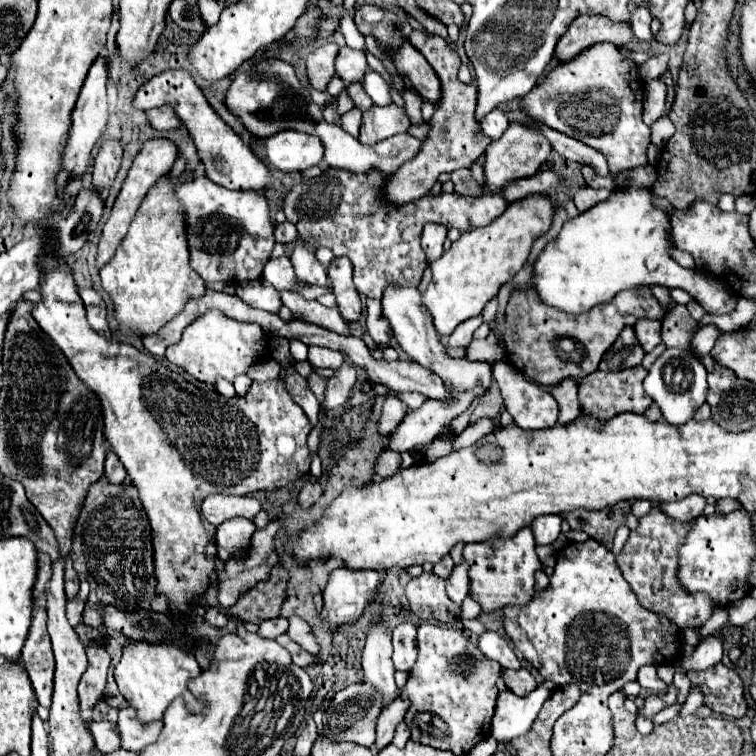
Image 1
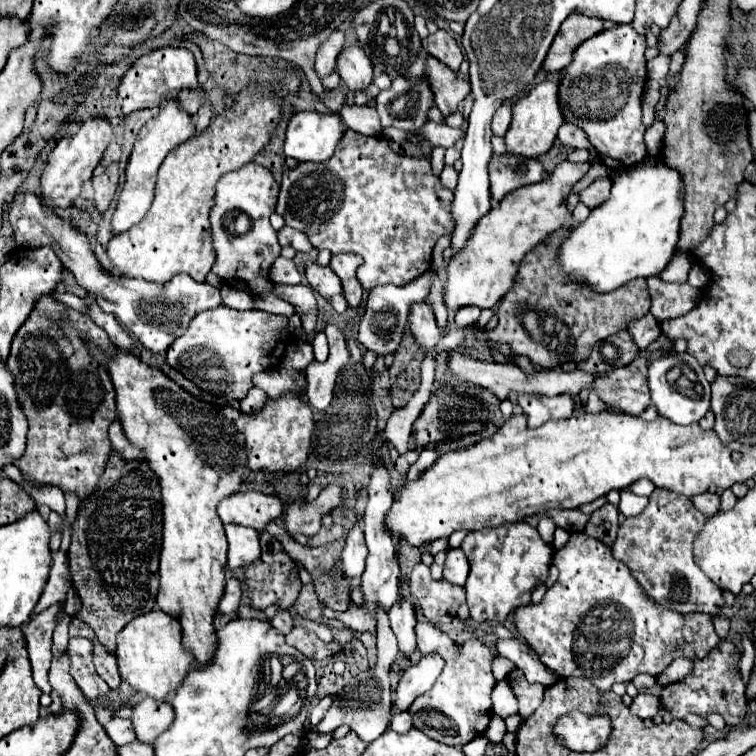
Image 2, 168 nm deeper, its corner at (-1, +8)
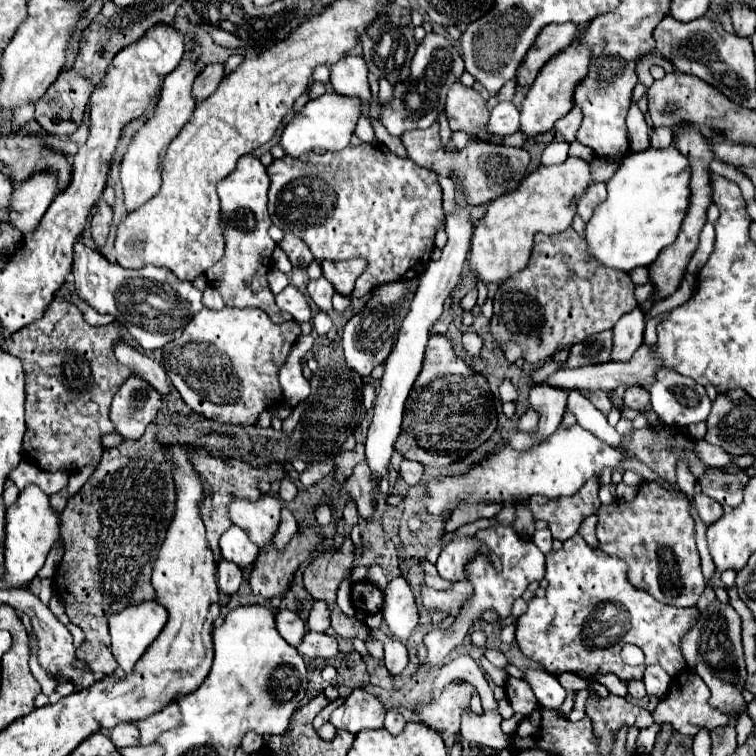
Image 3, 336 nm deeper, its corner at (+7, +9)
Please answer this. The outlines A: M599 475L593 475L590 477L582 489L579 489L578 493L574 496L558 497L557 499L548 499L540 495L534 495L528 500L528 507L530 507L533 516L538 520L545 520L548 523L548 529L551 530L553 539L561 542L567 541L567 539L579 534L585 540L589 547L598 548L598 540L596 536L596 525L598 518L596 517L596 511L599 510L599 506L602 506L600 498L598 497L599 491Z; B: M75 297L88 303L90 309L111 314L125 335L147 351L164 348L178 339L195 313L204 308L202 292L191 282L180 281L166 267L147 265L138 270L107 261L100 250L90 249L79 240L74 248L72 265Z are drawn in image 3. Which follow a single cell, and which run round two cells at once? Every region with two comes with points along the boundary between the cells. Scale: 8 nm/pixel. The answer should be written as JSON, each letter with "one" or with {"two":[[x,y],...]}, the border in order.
{"A":{"two":[[595,514],[589,514],[580,523],[577,530],[578,533]]},"B":"one"}

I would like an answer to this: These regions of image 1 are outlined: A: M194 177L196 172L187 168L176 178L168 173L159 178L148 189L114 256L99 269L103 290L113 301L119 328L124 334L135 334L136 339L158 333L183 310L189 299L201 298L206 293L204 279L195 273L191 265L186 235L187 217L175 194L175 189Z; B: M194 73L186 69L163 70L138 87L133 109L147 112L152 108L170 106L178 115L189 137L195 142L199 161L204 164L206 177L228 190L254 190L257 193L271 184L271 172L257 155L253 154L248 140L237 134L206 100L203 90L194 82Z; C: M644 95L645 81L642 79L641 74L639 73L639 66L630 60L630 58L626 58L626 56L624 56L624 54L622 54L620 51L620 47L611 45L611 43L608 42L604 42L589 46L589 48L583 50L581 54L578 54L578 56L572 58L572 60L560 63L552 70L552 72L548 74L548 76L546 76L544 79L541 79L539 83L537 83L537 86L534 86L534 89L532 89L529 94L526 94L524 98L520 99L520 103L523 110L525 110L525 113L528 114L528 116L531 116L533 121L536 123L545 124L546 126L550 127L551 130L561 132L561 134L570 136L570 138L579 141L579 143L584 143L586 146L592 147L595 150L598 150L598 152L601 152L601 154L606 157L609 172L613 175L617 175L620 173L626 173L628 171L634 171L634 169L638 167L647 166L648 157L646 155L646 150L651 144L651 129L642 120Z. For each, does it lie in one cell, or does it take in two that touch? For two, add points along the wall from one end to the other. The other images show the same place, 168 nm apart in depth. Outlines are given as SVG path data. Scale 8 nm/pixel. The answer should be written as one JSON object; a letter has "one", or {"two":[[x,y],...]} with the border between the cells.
{"A":"one","B":"one","C":"one"}

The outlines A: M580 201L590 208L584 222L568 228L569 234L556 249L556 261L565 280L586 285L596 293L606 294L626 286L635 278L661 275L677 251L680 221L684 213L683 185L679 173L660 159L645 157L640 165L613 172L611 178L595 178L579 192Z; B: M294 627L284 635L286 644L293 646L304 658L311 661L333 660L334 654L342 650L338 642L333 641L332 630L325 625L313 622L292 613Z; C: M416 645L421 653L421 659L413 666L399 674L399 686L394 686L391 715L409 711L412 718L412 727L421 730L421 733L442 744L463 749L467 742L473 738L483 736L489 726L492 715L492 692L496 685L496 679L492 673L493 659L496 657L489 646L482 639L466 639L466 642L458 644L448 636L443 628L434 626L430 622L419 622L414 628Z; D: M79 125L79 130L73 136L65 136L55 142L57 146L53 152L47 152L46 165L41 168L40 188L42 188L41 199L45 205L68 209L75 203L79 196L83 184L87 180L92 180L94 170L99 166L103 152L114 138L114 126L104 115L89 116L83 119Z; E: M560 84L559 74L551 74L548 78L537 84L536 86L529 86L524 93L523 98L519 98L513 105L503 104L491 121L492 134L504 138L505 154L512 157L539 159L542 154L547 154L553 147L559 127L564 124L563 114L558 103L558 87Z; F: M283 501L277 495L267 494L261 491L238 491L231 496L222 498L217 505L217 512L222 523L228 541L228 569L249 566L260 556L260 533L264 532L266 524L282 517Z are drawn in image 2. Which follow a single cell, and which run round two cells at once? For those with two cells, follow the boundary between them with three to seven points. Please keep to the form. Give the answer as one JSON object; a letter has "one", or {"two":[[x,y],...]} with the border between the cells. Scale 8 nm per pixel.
{"A":{"two":[[611,178],[611,187],[607,199],[590,209]]},"B":{"two":[[294,627],[296,625],[306,627],[325,642],[332,641]]},"C":{"two":[[422,657],[435,653],[443,661],[443,667],[432,686],[410,704],[409,710]]},"D":"one","E":{"two":[[512,105],[511,119],[506,132],[501,136]]},"F":{"two":[[224,523],[232,522],[247,525],[260,532]]}}

